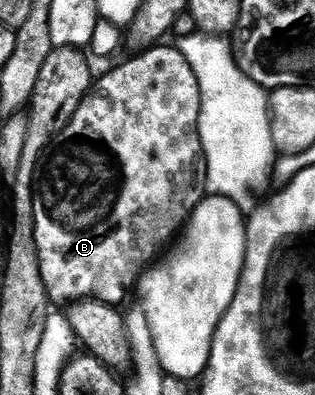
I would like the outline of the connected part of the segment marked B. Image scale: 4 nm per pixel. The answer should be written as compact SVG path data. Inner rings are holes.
M176 46L153 47L150 51L145 51L142 55L137 55L134 59L119 64L114 71L109 71L102 79L100 76L96 80L95 86L90 90L87 98L79 105L73 120L65 126L60 135L56 136L55 146L44 164L43 178L40 180L37 191L35 245L39 253L39 269L45 287L49 291L50 300L75 301L79 298L90 298L98 299L104 303L121 305L125 299L125 294L129 291L129 286L132 283L134 286L145 274L150 264L158 258L156 255L161 250L164 252L178 238L179 232L193 216L193 211L207 195L206 188L203 186L205 154L199 133L200 116L201 90L199 89L199 81L191 69L191 65L185 59L185 54Z

